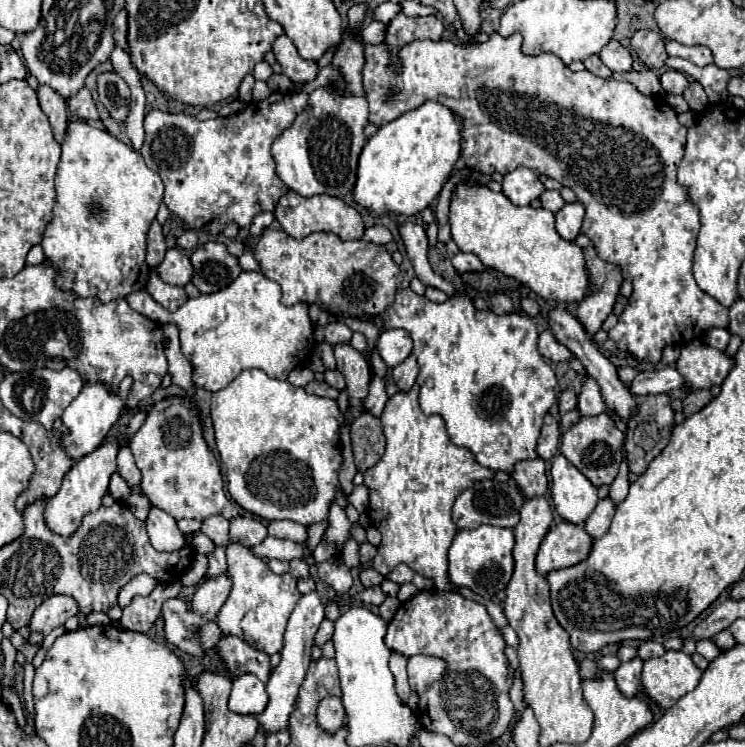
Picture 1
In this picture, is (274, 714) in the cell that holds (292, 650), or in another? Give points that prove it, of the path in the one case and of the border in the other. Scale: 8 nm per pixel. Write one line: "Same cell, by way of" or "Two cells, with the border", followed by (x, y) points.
Same cell, by way of (280, 682)

